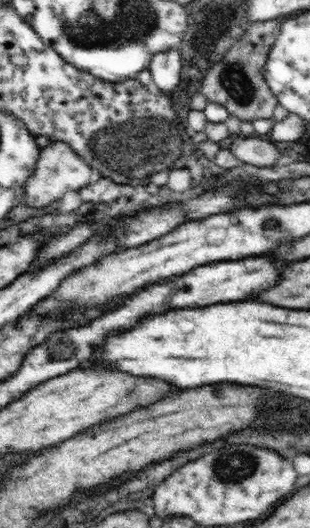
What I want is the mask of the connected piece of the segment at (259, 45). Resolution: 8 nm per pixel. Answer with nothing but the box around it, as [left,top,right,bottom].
[200,19,281,121]

